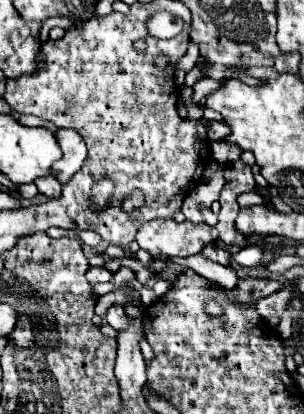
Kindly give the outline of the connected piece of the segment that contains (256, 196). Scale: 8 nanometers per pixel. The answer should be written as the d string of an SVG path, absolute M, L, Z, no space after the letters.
M255 190L241 194L239 206L253 206L253 204L265 204L265 198L259 192L255 192Z

